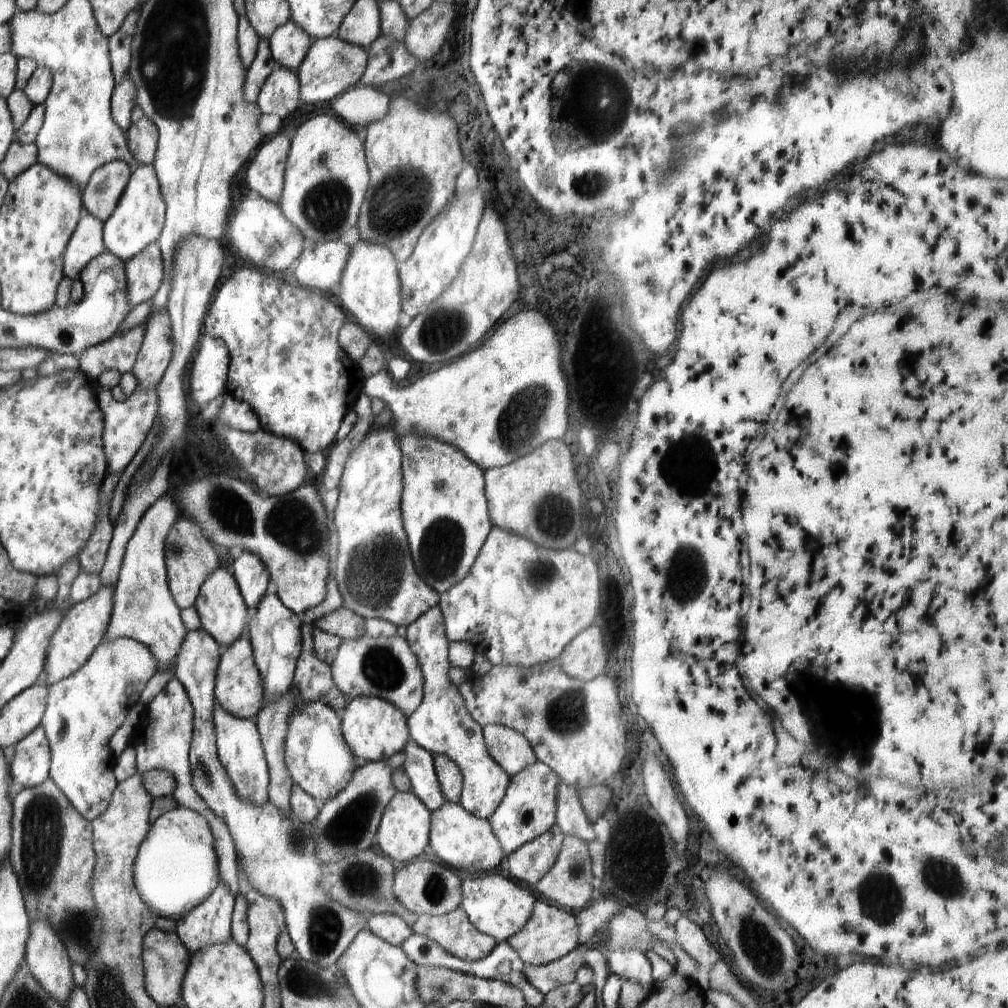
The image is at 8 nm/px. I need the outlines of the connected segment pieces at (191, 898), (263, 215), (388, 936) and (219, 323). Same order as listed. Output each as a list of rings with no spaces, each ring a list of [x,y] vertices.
[[[176,807],[151,823],[138,866],[133,866],[133,878],[138,878],[142,898],[158,915],[177,922],[202,904],[217,887],[219,866],[215,840],[208,821],[193,810]]]
[[[248,194],[236,208],[234,207],[227,223],[227,236],[223,239],[234,250],[234,256],[244,262],[252,262],[270,270],[290,270],[288,266],[295,264],[302,254],[306,238],[284,216],[278,203],[266,200],[258,194]]]
[[[378,913],[368,916],[368,924],[378,938],[400,947],[401,944],[413,933],[411,923],[407,923],[398,915]]]
[[[240,268],[238,272],[235,272],[218,288],[214,300],[212,300],[212,306],[209,306],[206,318],[204,318],[202,332],[203,334],[213,336],[215,339],[219,339],[225,342],[225,346],[229,350],[230,362],[229,371],[227,374],[225,392],[226,395],[237,398],[238,400],[244,400],[252,406],[252,410],[258,414],[260,418],[260,433],[271,432],[279,437],[290,439],[297,443],[304,452],[315,453],[320,451],[327,452],[332,444],[337,440],[336,432],[340,428],[340,422],[344,420],[344,416],[352,410],[360,393],[363,392],[363,386],[365,382],[364,374],[360,369],[360,364],[348,358],[349,354],[342,350],[340,341],[338,340],[339,330],[342,325],[350,320],[348,314],[342,310],[336,304],[330,302],[326,298],[322,298],[318,293],[314,294],[312,290],[306,290],[302,286],[290,286],[270,274],[264,274],[264,272],[258,272],[258,268]]]

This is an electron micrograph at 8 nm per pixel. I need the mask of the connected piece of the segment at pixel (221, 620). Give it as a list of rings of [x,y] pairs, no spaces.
[[[225,568],[216,569],[200,587],[194,608],[198,611],[201,627],[219,644],[228,648],[240,638],[246,622],[247,608],[237,587],[234,575]]]

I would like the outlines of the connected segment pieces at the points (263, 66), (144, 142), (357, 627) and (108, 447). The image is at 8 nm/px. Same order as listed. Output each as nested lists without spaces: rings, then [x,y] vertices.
[[[259,37],[257,51],[254,60],[247,68],[243,95],[247,101],[256,103],[257,96],[269,74],[277,67],[277,62],[272,56],[269,40],[266,37]]]
[[[144,115],[127,130],[128,145],[138,164],[152,163],[157,151],[159,132],[157,126]]]
[[[344,606],[319,618],[316,626],[341,639],[352,640],[366,634],[364,618]]]
[[[98,383],[101,409],[105,412],[104,449],[109,462],[110,474],[124,472],[125,468],[132,462],[134,456],[142,446],[148,432],[155,424],[157,410],[159,409],[159,396],[157,388],[135,390],[124,402],[118,402],[112,395],[111,390],[102,383]]]

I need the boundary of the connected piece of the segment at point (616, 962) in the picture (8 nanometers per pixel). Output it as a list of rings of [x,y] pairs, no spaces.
[[[612,951],[605,957],[611,972],[619,975],[622,980],[628,979],[646,988],[654,987],[651,962],[646,954],[640,951]]]

